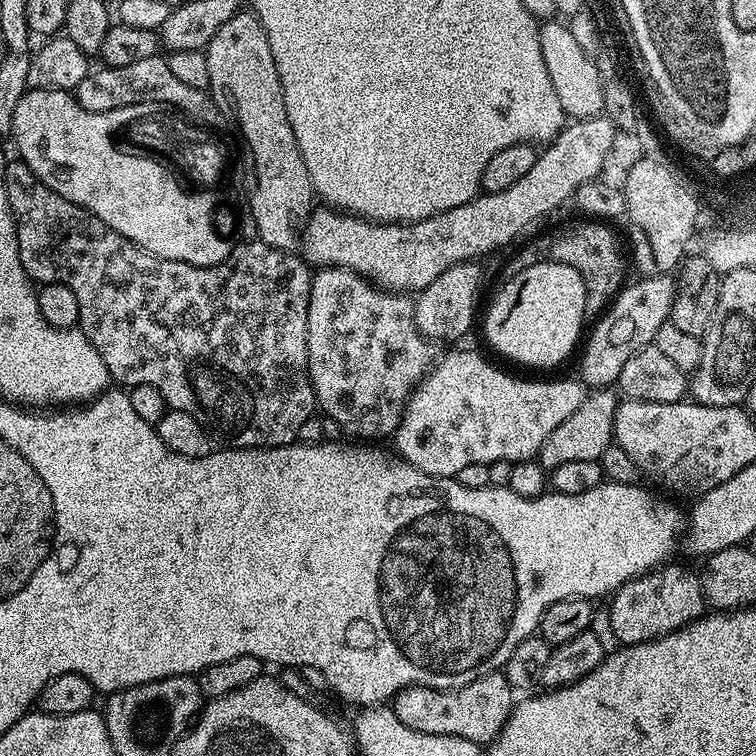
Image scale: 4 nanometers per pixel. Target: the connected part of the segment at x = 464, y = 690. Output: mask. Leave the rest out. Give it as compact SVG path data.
M499 671L461 688L423 688L415 684L392 697L390 706L398 722L402 722L402 726L410 726L410 730L418 730L422 734L457 736L487 746L496 739L502 726L506 726L514 707L512 696L514 697L514 690L508 685L503 671Z

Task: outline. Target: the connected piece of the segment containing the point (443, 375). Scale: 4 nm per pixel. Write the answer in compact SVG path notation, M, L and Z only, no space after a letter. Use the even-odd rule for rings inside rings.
M448 352L441 360L439 357L433 363L432 367L428 369L427 376L417 384L412 395L409 396L408 405L405 406L400 419L400 425L396 427L394 443L396 443L397 449L395 448L395 451L400 459L410 466L414 466L431 476L443 476L445 478L454 478L458 474L458 470L464 469L465 466L489 465L503 460L509 462L530 460L539 457L540 448L546 442L546 438L550 438L550 434L554 434L554 429L562 426L562 422L566 422L566 418L570 418L570 414L574 414L574 410L578 410L578 406L582 406L585 395L586 389L583 383L576 378L573 378L573 380L519 380L518 377L511 376L510 373L503 372L500 368L495 368L486 357L479 356L476 352Z

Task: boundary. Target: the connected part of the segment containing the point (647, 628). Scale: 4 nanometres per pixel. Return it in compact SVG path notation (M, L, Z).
M665 563L651 572L635 576L612 593L612 605L607 605L606 611L610 626L614 626L614 634L621 645L657 640L660 636L688 627L693 620L705 615L706 605L699 575L680 564L672 563Z

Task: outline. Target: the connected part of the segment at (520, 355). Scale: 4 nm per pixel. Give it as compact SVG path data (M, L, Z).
M544 258L503 282L484 318L484 336L489 346L506 359L532 368L552 368L562 363L575 350L576 343L578 348L585 331L586 286L582 274L563 259Z

